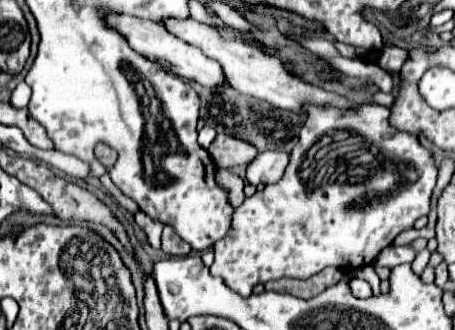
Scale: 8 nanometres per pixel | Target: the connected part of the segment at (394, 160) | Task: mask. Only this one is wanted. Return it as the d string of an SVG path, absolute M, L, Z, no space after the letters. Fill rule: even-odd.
M361 104L359 108L347 112L309 106L307 122L301 128L299 142L291 152L283 178L245 198L245 202L237 208L231 236L225 236L225 240L219 240L213 246L215 262L211 266L211 274L221 276L227 286L241 296L251 296L255 286L283 276L309 278L327 266L349 270L361 268L371 264L397 234L411 230L417 218L427 216L429 198L437 182L437 166L417 136L393 130L387 118L389 110L379 104ZM313 162L325 164L325 178L319 184L313 184ZM367 198L373 198L371 204L365 204ZM355 202L363 204L363 210L353 208Z

